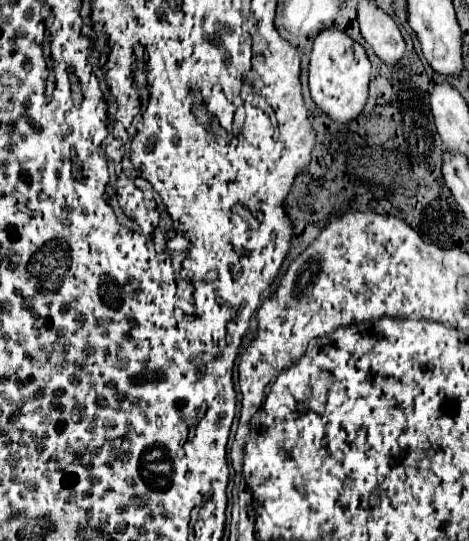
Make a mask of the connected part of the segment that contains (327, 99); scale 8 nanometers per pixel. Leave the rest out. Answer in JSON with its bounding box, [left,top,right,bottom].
[309,29,371,123]

